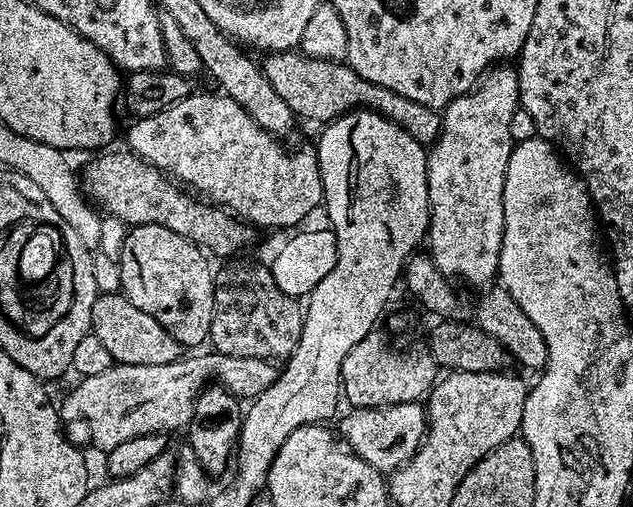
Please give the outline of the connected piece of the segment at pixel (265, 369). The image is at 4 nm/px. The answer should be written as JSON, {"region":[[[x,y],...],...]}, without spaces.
{"region":[[[215,350],[198,353],[202,352],[172,364],[115,363],[97,376],[82,378],[59,403],[59,417],[66,422],[84,420],[88,424],[91,442],[101,452],[109,452],[136,436],[172,434],[174,430],[185,429],[194,415],[199,395],[212,381],[224,385],[240,400],[253,400],[260,392],[271,388],[280,375],[273,361],[228,356]]]}

